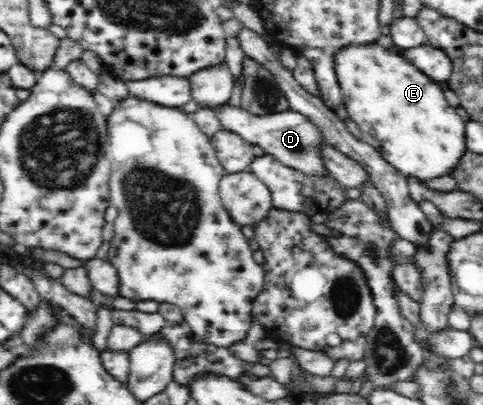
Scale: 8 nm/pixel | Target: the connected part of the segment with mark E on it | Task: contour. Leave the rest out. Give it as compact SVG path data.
M347 41L334 48L331 59L333 59L333 73L337 79L345 108L349 113L350 119L358 125L361 133L363 133L361 140L375 147L385 160L403 171L410 179L416 178L416 180L419 180L420 178L429 178L442 174L447 176L448 170L456 163L456 160L460 158L461 153L465 152L466 148L465 143L463 143L465 123L463 118L455 113L455 107L451 106L445 99L445 94L443 93L445 86L429 77L425 72L422 72L412 60L404 56L401 49L397 47L385 48L383 44L379 44L377 41Z

